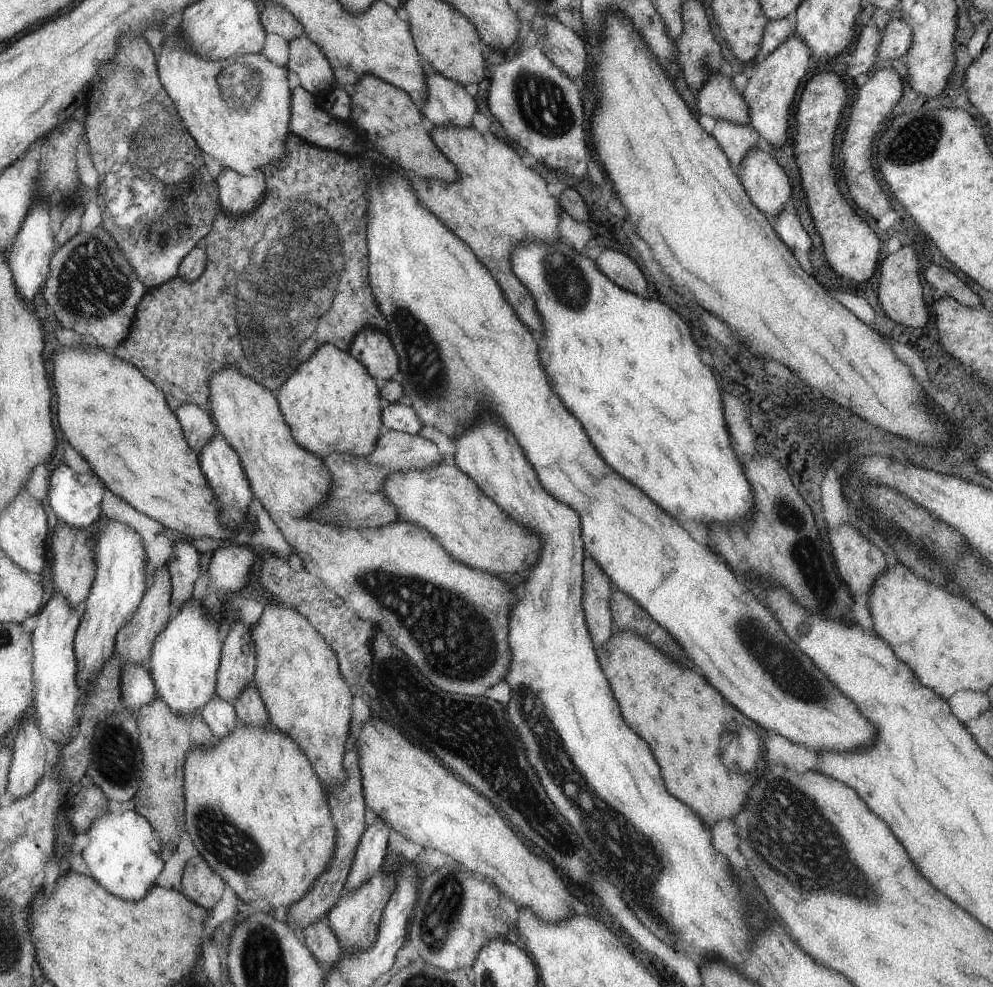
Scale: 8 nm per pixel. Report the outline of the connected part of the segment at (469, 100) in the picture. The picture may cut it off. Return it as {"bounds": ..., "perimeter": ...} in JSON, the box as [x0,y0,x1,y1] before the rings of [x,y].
{"bounds":[420,68,478,127],"perimeter":[[[426,68],[425,81],[427,97],[420,104],[422,114],[434,126],[469,127],[472,116],[478,111],[476,101],[466,87],[458,81],[443,77],[442,74]]]}

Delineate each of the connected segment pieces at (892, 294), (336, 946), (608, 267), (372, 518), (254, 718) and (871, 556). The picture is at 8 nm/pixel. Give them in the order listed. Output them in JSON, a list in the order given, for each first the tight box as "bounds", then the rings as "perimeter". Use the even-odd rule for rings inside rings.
[{"bounds":[876,246,932,330],"perimeter":[[[904,246],[898,252],[894,252],[894,254],[890,254],[890,256],[882,260],[880,264],[880,278],[876,280],[878,282],[876,302],[882,306],[884,314],[888,318],[892,318],[894,322],[904,324],[904,326],[915,330],[924,328],[932,318],[930,309],[926,307],[927,305],[922,299],[922,288],[918,278],[922,267],[917,261],[917,256],[912,248]]]},{"bounds":[302,917,343,969],"perimeter":[[[322,917],[314,924],[302,930],[308,950],[324,969],[334,967],[343,954],[343,948],[337,936],[329,927],[327,917]]]},{"bounds":[595,249,646,298],"perimeter":[[[605,249],[595,263],[612,282],[642,298],[646,297],[646,280],[638,265],[624,253]]]},{"bounds":[313,403,443,529],"perimeter":[[[389,403],[381,411],[384,426],[372,454],[364,458],[333,452],[322,458],[333,476],[333,493],[313,512],[322,523],[357,529],[394,525],[392,522],[399,520],[399,514],[383,493],[385,480],[398,471],[423,471],[443,463],[442,450],[433,441],[418,435],[425,424],[412,405]]]},{"bounds":[232,684,270,729],"perimeter":[[[252,684],[244,689],[232,704],[240,723],[262,729],[270,728],[268,711],[256,687],[252,686]]]},{"bounds":[829,526,888,596],"perimeter":[[[839,526],[836,530],[829,530],[832,544],[832,554],[839,577],[846,583],[847,589],[855,596],[870,594],[874,581],[878,575],[888,570],[888,562],[884,552],[866,540],[854,526]]]}]

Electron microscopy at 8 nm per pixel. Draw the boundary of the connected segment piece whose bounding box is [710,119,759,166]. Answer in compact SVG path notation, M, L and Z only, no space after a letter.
M718 119L710 133L734 166L741 164L746 155L757 148L759 134L751 126L737 125Z

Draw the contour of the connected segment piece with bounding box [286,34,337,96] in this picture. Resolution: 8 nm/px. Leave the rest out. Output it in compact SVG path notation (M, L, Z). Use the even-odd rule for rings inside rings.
M305 34L289 42L289 61L286 68L296 72L300 84L314 96L336 88L332 67L319 45Z

